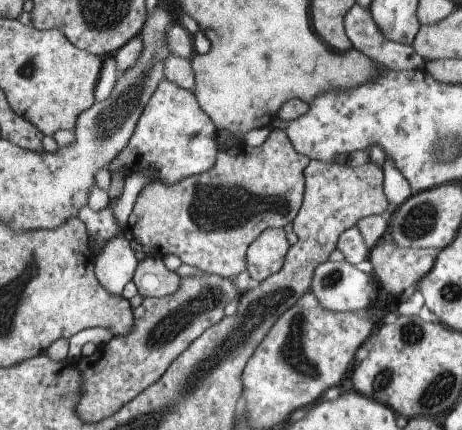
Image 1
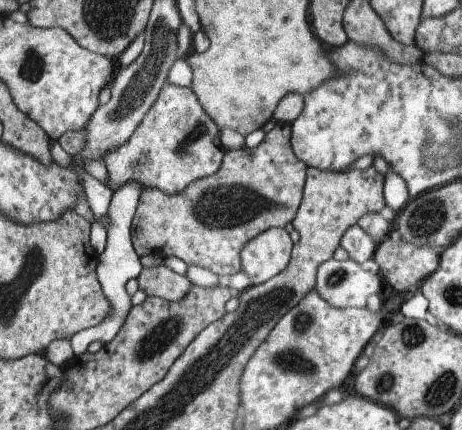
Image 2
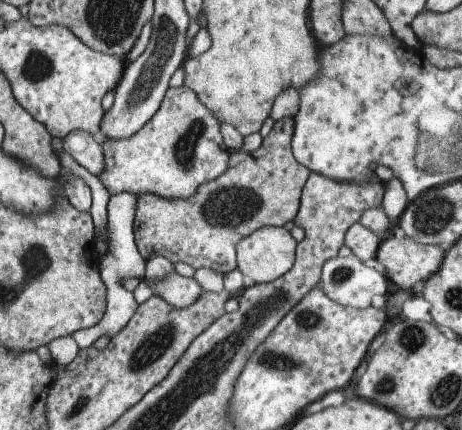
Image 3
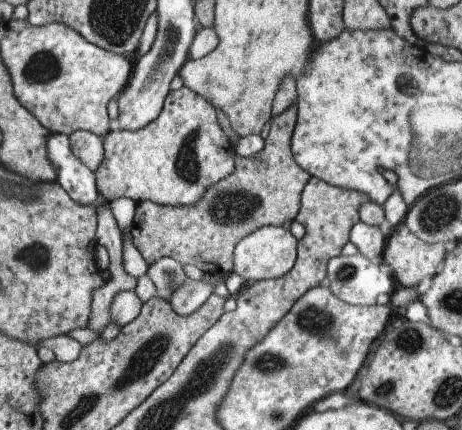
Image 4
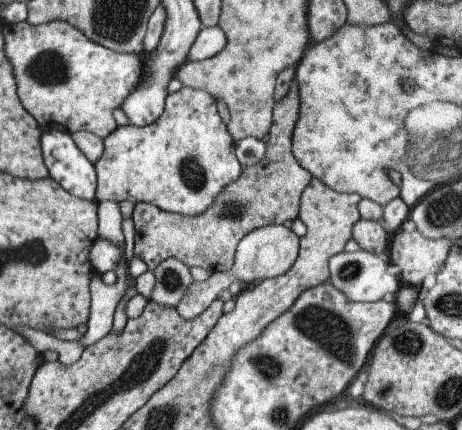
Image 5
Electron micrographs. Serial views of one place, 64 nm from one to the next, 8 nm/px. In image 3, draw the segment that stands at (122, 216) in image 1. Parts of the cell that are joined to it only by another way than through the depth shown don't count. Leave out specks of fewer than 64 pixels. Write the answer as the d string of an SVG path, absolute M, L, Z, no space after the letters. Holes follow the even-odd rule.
M117 194L117 196L111 196L109 198L109 204L107 204L107 230L109 230L109 254L101 258L101 264L99 264L99 276L105 284L105 290L107 290L107 308L105 308L105 314L103 318L87 328L87 330L77 330L75 334L71 334L71 338L77 342L79 350L85 350L85 348L91 348L93 342L99 338L99 336L117 336L119 330L123 330L123 326L127 326L127 322L131 322L131 316L135 314L135 310L139 308L139 304L133 300L133 296L127 296L127 290L123 288L123 280L127 278L143 278L145 276L145 260L141 258L139 250L137 250L137 244L135 244L135 234L133 234L133 220L135 220L135 208L137 208L137 196L133 194Z

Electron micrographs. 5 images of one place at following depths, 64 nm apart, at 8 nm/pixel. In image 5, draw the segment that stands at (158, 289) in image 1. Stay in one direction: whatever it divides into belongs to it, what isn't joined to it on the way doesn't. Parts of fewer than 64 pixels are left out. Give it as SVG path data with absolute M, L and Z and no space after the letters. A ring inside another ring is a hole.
M271 224L271 226L263 226L263 228L257 228L253 232L249 232L247 236L243 236L237 244L237 252L235 252L235 262L231 266L231 270L227 272L221 272L221 274L211 274L211 278L207 282L193 282L187 292L183 294L179 306L175 308L177 314L185 320L193 320L193 318L199 318L199 314L203 310L209 308L209 304L213 300L217 300L221 296L223 290L229 288L231 282L241 282L243 286L245 284L259 284L263 280L269 280L269 278L279 278L283 276L291 266L293 262L297 260L299 256L299 242L301 238L285 228L283 224Z

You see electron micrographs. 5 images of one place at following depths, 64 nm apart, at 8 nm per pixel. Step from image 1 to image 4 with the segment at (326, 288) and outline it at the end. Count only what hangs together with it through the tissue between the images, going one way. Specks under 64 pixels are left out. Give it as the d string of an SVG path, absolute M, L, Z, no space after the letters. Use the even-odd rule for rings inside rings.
M355 254L355 256L335 256L327 262L327 278L325 284L331 288L331 292L341 298L343 302L351 304L351 306L373 306L379 294L393 294L395 288L393 284L395 278L389 272L381 272L379 270L381 260L369 260L363 254Z

